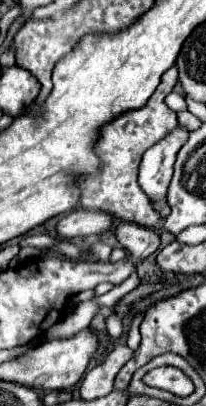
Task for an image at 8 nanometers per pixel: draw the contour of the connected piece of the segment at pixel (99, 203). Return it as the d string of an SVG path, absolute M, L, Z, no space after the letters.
M172 66L168 72L164 72L160 86L150 96L150 100L144 108L124 112L122 116L118 116L116 120L112 120L110 124L106 124L102 128L100 140L96 144L96 154L102 160L102 170L96 176L82 182L82 188L80 188L82 208L106 210L106 212L120 216L126 222L134 222L134 224L140 224L146 228L156 228L156 224L160 222L162 216L160 216L160 212L156 212L152 208L152 202L148 200L148 196L144 194L144 190L138 184L138 166L140 166L142 154L148 148L152 148L156 142L160 142L178 124L176 114L172 114L172 110L164 104L164 98L174 88L176 80L178 80L178 72Z

